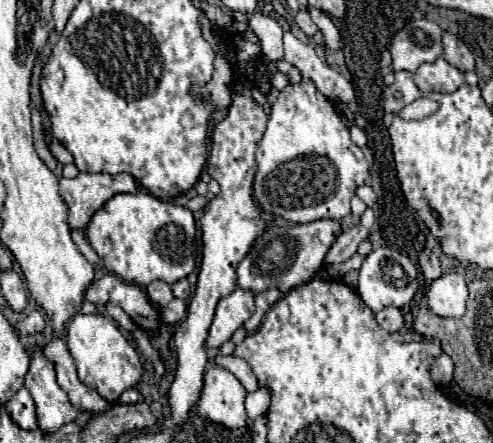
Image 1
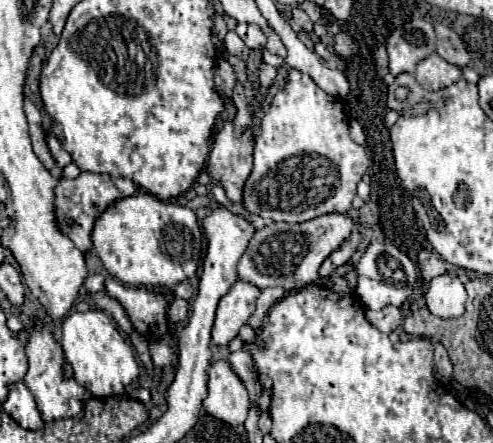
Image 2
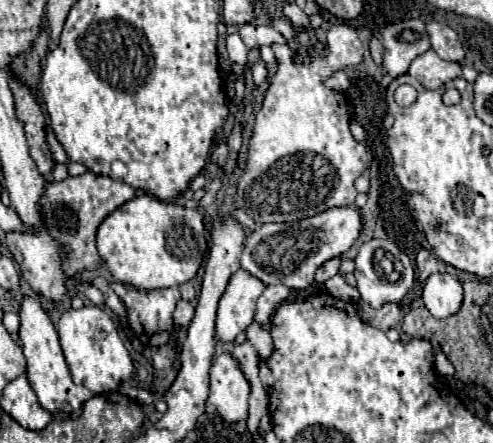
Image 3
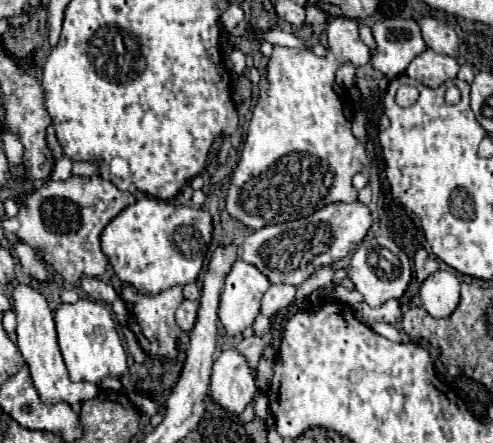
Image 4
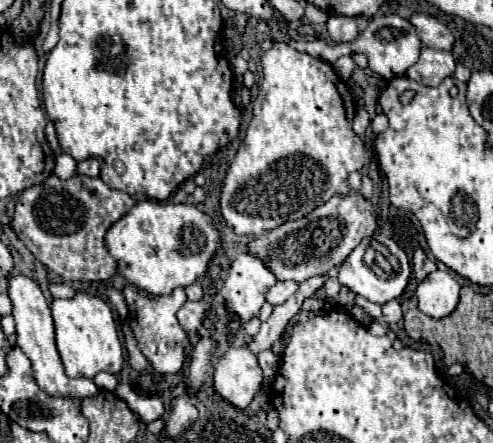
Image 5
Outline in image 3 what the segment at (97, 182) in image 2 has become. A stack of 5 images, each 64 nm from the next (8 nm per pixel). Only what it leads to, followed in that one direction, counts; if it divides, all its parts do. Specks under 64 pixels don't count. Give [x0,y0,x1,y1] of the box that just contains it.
[40,172,136,276]

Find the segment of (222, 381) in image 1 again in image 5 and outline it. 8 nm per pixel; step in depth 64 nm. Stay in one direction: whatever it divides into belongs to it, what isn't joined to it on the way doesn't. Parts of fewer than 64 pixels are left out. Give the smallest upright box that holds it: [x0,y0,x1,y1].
[214,348,262,410]

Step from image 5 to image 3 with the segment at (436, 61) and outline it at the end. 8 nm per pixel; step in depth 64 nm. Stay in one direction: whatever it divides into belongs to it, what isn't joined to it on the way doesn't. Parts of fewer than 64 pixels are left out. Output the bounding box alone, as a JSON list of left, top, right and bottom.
[408,50,462,90]

